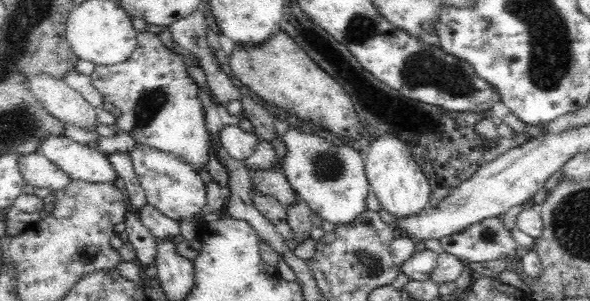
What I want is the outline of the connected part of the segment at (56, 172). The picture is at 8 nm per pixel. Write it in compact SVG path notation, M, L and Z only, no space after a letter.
M43 153L26 154L18 158L18 167L26 184L33 188L56 191L65 188L72 178L56 167Z

